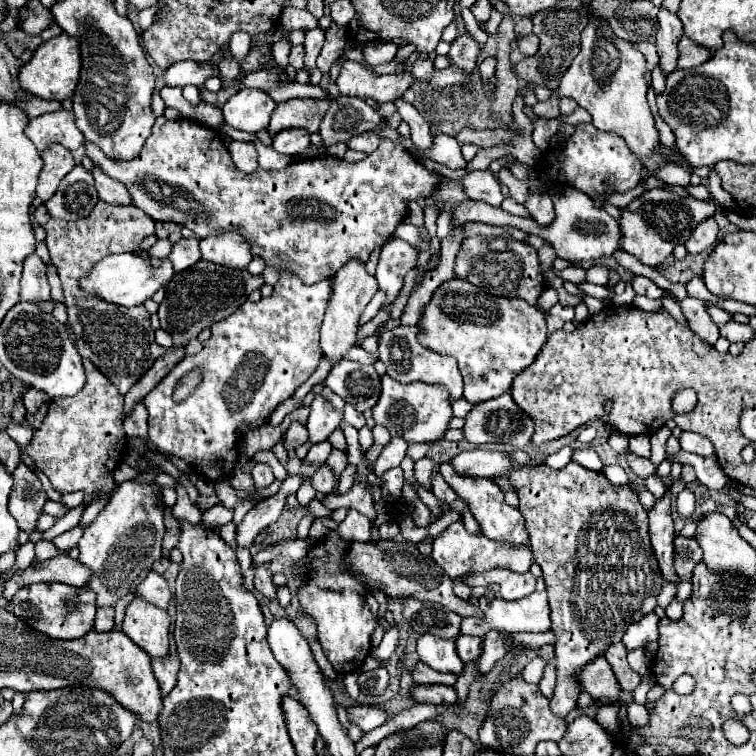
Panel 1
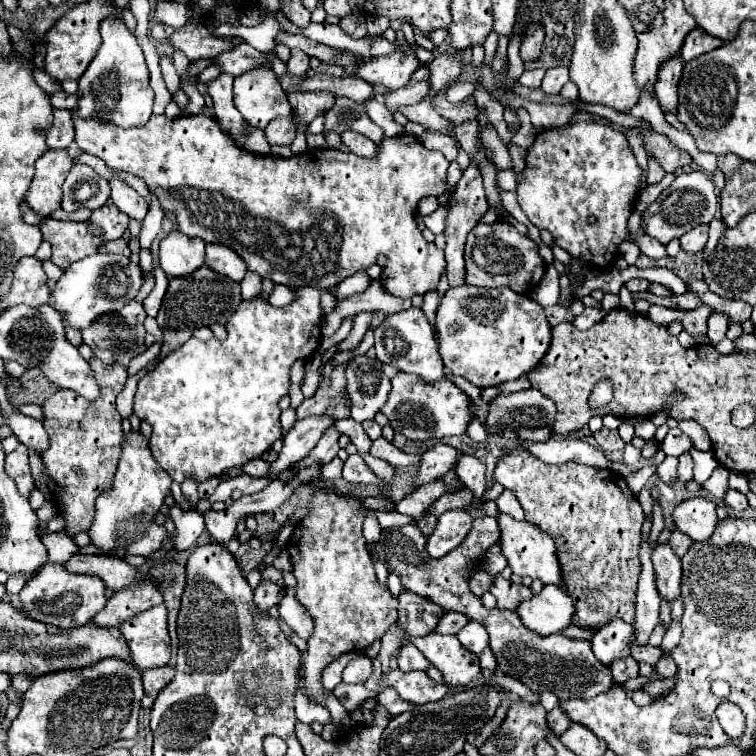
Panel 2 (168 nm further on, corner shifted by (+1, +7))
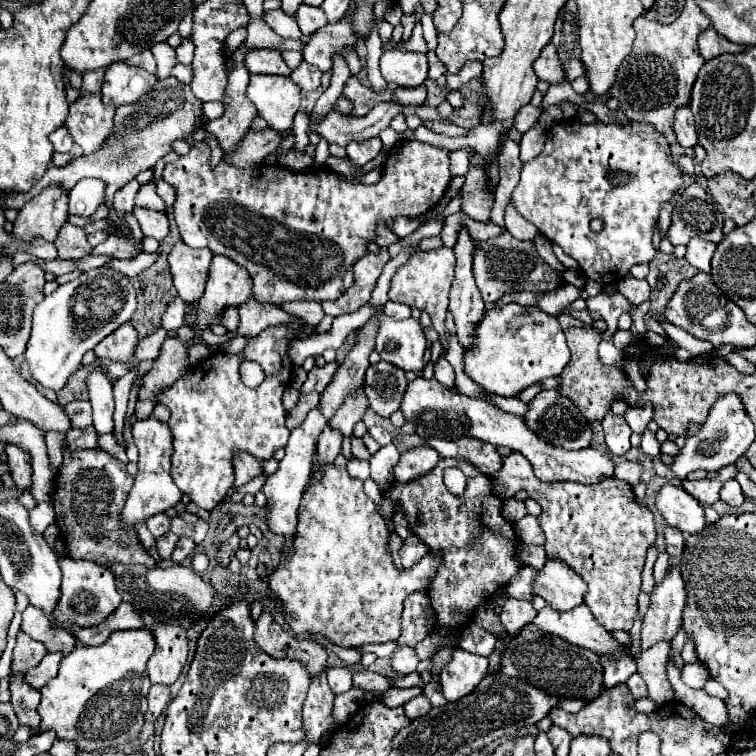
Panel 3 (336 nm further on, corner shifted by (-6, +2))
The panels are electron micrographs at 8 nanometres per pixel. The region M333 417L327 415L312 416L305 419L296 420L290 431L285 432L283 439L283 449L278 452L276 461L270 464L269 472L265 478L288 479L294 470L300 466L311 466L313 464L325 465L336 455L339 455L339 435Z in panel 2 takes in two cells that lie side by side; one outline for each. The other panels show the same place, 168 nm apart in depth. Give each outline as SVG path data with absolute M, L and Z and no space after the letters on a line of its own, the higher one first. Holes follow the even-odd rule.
M327 415L296 420L290 431L282 436L283 449L278 452L276 461L270 464L269 472L264 477L280 478L284 471L291 470L304 457L308 457L332 422L333 417Z
M335 422L330 423L327 430L323 432L323 436L315 445L315 448L309 452L308 457L304 457L303 460L299 464L295 464L291 470L284 471L282 475L280 475L281 480L288 479L294 470L298 470L300 466L311 466L313 464L321 464L325 465L331 461L336 455L339 455L339 435L341 433L337 431L337 427L335 427Z

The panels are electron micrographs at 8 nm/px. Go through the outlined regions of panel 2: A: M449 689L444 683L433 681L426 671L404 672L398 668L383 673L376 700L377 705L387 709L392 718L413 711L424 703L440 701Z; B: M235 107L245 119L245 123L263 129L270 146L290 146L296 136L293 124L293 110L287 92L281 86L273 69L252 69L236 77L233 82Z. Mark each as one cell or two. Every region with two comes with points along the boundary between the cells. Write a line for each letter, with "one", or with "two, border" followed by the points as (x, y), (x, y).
A: two, border (379, 694), (386, 686), (390, 686), (402, 698), (416, 705)
B: two, border (291, 116), (273, 118), (264, 127), (264, 130)

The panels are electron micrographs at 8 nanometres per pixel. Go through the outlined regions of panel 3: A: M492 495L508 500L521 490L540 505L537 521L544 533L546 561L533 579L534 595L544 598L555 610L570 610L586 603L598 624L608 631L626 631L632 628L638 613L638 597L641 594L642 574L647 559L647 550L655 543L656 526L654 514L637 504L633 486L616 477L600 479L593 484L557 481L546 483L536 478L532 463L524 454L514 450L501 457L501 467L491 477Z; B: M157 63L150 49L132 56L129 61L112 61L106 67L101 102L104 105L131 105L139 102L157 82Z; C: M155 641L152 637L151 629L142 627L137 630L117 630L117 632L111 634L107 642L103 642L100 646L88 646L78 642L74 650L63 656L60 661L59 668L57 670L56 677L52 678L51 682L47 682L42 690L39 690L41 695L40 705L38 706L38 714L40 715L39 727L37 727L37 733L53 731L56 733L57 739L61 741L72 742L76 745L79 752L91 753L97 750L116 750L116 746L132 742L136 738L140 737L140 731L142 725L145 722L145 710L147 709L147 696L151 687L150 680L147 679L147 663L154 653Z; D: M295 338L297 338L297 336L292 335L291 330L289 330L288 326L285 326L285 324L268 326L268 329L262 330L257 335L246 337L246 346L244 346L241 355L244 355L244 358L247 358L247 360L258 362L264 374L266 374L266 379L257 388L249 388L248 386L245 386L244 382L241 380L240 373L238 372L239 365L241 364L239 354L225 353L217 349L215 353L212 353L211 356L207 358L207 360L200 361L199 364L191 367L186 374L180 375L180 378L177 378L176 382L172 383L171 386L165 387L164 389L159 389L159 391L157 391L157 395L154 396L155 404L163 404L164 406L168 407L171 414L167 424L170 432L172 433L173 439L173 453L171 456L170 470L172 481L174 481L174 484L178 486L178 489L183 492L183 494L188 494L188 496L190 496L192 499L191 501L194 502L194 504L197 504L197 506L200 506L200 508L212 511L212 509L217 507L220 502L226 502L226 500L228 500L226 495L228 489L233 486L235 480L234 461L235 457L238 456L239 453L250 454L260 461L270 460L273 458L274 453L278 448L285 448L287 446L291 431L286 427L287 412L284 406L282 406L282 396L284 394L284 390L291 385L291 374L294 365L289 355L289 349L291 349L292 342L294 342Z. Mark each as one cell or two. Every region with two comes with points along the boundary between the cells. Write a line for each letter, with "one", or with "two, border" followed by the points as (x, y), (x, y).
A: two, border (547, 558), (557, 557), (561, 559), (582, 578), (586, 585), (584, 601)
B: two, border (128, 63), (143, 67), (155, 75)
C: one
D: one

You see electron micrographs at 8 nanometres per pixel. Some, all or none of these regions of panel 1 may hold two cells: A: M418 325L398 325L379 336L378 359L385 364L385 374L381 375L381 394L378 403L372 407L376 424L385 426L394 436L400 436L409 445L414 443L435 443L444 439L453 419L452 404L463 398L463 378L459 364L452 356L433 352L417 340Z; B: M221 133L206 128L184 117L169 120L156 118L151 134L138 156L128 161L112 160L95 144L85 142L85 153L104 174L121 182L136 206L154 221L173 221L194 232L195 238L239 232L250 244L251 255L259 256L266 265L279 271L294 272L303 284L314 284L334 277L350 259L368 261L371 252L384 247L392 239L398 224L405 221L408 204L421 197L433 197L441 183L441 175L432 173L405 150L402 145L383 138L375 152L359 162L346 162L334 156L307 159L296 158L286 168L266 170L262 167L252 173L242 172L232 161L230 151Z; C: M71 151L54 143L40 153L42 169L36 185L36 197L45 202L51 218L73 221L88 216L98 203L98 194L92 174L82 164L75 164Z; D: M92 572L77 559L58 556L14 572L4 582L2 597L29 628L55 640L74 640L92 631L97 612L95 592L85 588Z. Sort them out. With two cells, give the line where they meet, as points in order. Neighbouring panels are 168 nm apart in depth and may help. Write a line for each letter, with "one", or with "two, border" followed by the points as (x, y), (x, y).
A: two, border (385, 374), (387, 373), (401, 383), (413, 381), (440, 383), (446, 389), (451, 404)
B: one
C: two, border (75, 164), (61, 178), (57, 187), (45, 202)
D: two, border (84, 587), (60, 582), (30, 583), (21, 587), (9, 603)

